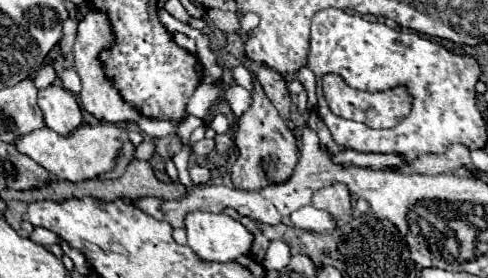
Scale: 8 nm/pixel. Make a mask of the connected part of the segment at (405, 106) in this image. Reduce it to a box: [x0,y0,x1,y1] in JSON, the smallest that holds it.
[323,73,411,128]

